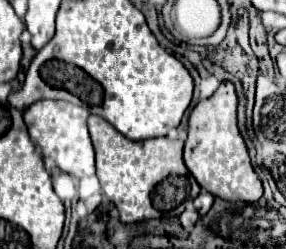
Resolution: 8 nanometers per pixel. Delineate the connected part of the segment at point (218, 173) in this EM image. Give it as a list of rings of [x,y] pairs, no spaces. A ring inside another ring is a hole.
[[[222,82],[220,88],[192,110],[188,122],[188,140],[184,146],[184,162],[192,176],[210,194],[228,202],[258,202],[262,196],[262,182],[254,172],[248,148],[236,124],[238,98],[232,82]]]

